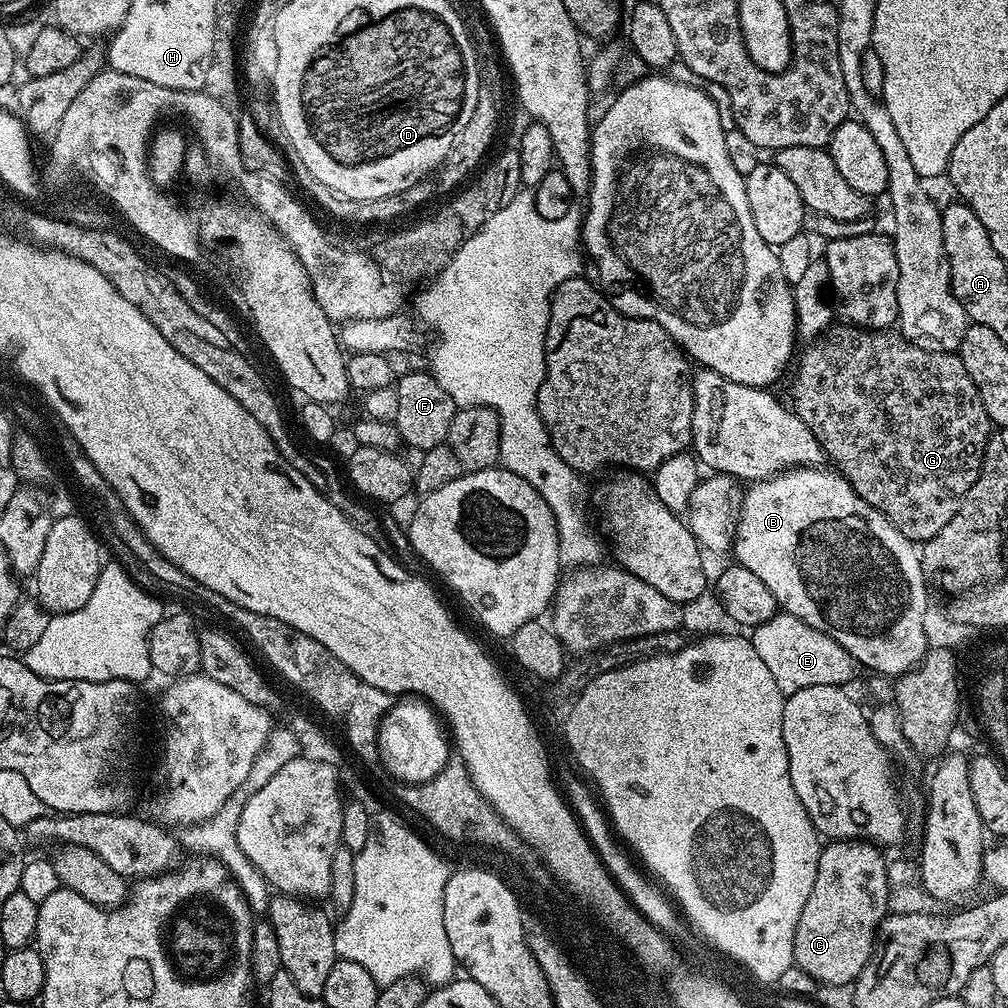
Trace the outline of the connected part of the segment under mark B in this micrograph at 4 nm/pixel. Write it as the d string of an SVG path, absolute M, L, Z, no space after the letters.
M824 466L789 468L768 480L749 483L736 518L731 551L736 552L735 563L766 582L785 613L829 635L857 660L861 669L869 668L869 673L899 678L916 667L930 647L924 625L928 620L930 584L924 579L921 549L861 499L835 470Z

